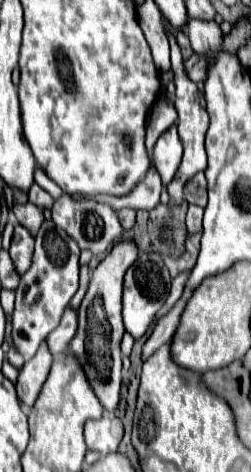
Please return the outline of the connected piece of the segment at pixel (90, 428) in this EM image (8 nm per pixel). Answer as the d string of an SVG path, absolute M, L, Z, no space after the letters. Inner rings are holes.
M103 415L97 421L85 423L87 449L99 451L101 455L117 451L123 437L123 423L117 415Z

